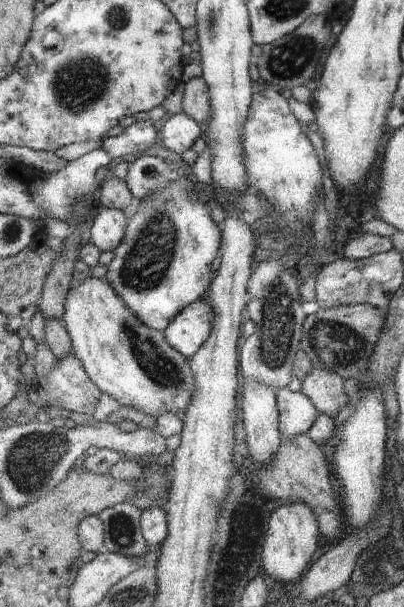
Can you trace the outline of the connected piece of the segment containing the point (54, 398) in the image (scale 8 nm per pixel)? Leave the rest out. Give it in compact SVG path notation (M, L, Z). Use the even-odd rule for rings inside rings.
M69 355L63 361L58 359L42 389L49 396L53 406L89 415L95 415L103 395L76 355Z

